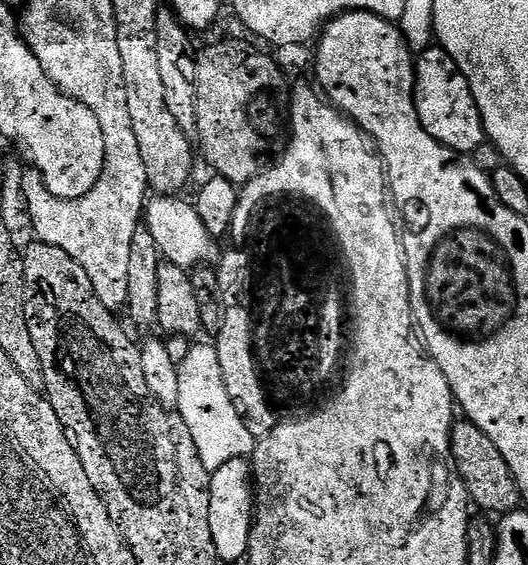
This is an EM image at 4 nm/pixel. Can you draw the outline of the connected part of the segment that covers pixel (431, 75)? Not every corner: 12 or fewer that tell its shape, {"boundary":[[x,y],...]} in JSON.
{"boundary":[[440,45],[416,56],[421,128],[453,151],[486,142],[467,77]]}

